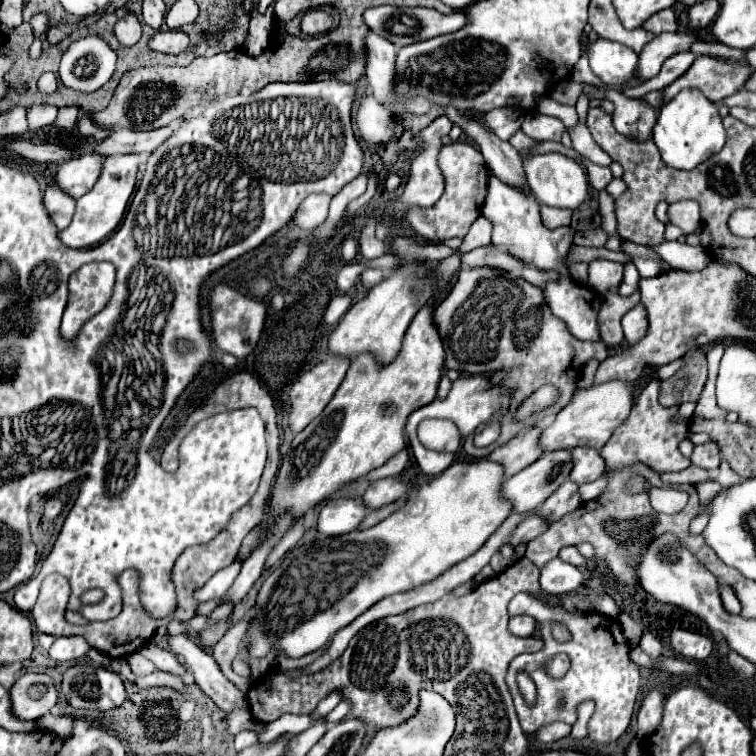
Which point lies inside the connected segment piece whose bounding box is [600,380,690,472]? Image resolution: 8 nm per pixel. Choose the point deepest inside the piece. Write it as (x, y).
(655, 443)

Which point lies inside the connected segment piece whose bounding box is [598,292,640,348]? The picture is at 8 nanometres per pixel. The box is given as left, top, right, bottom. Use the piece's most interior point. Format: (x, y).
(614, 306)

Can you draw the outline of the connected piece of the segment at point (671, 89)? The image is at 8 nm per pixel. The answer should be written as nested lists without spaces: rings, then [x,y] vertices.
[[[698,56],[690,66],[690,70],[686,70],[682,78],[678,78],[678,82],[672,82],[666,90],[662,90],[662,102],[664,104],[670,102],[684,88],[698,88],[710,102],[720,102],[722,98],[738,92],[738,86],[742,86],[748,80],[750,72],[752,72],[750,66],[744,66],[744,64],[730,64],[726,60],[718,60],[712,56]]]

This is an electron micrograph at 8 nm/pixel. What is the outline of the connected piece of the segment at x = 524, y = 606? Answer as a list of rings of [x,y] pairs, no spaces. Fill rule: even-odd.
[[[528,594],[514,596],[508,606],[508,612],[534,616],[538,620],[538,628],[540,628],[540,634],[544,640],[542,650],[546,650],[546,656],[550,656],[550,652],[566,652],[572,660],[568,674],[560,680],[554,680],[554,678],[542,674],[542,650],[534,652],[534,654],[520,654],[512,660],[506,682],[510,686],[522,730],[526,734],[534,734],[540,726],[550,724],[550,722],[574,724],[576,722],[576,706],[582,700],[594,700],[595,711],[588,725],[588,736],[596,744],[610,744],[610,742],[618,740],[630,724],[632,710],[636,704],[638,686],[640,686],[640,666],[630,660],[630,646],[622,634],[618,620],[608,618],[600,612],[584,612],[584,614],[574,616],[568,610],[562,610],[560,604],[556,604],[556,606],[538,604],[538,600]],[[550,620],[560,620],[562,624],[566,624],[572,630],[574,638],[566,644],[556,642],[550,634]],[[518,672],[526,672],[536,684],[534,706],[528,706],[526,700],[522,698],[522,692],[520,692],[518,680],[516,680]],[[618,698],[620,698],[620,706],[612,706],[612,702],[618,702]]]

